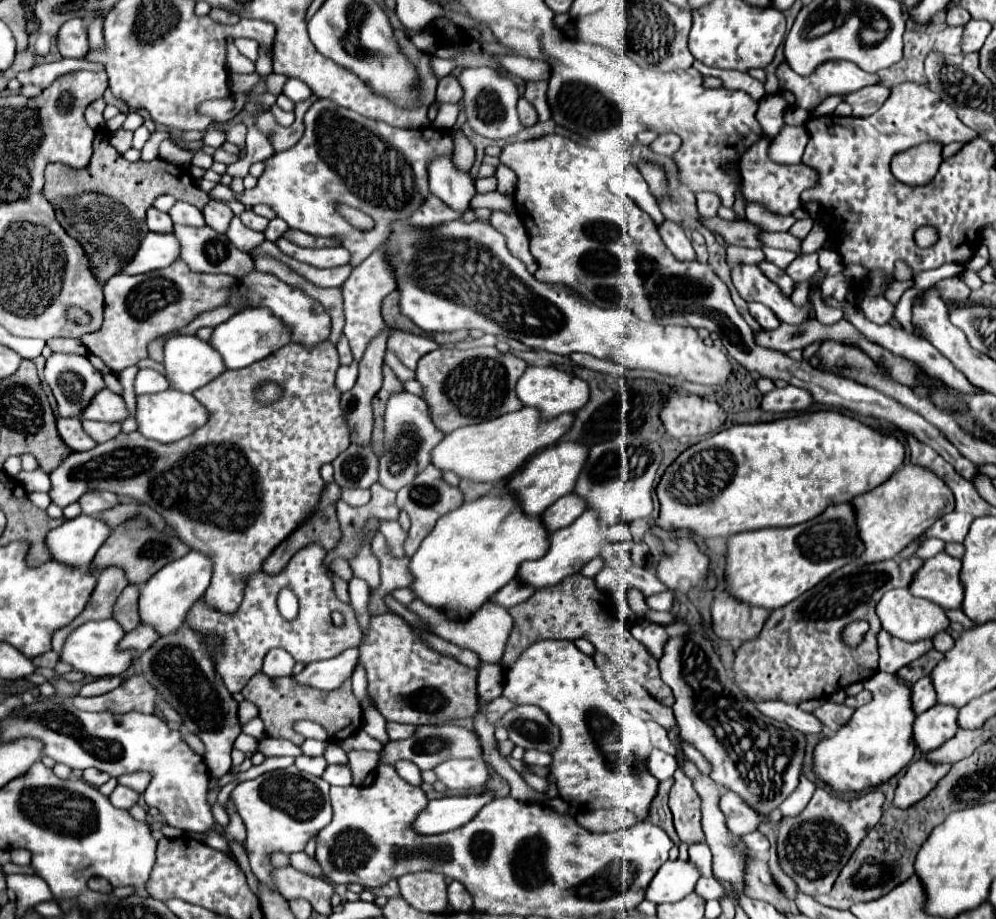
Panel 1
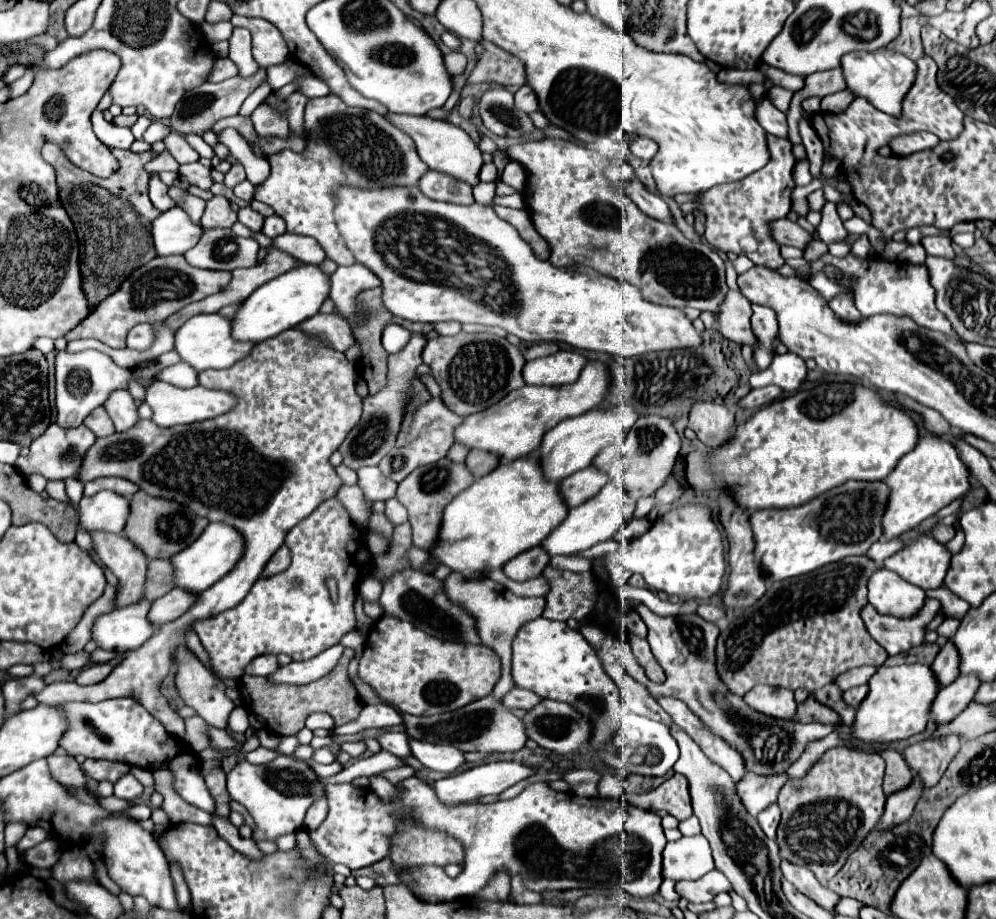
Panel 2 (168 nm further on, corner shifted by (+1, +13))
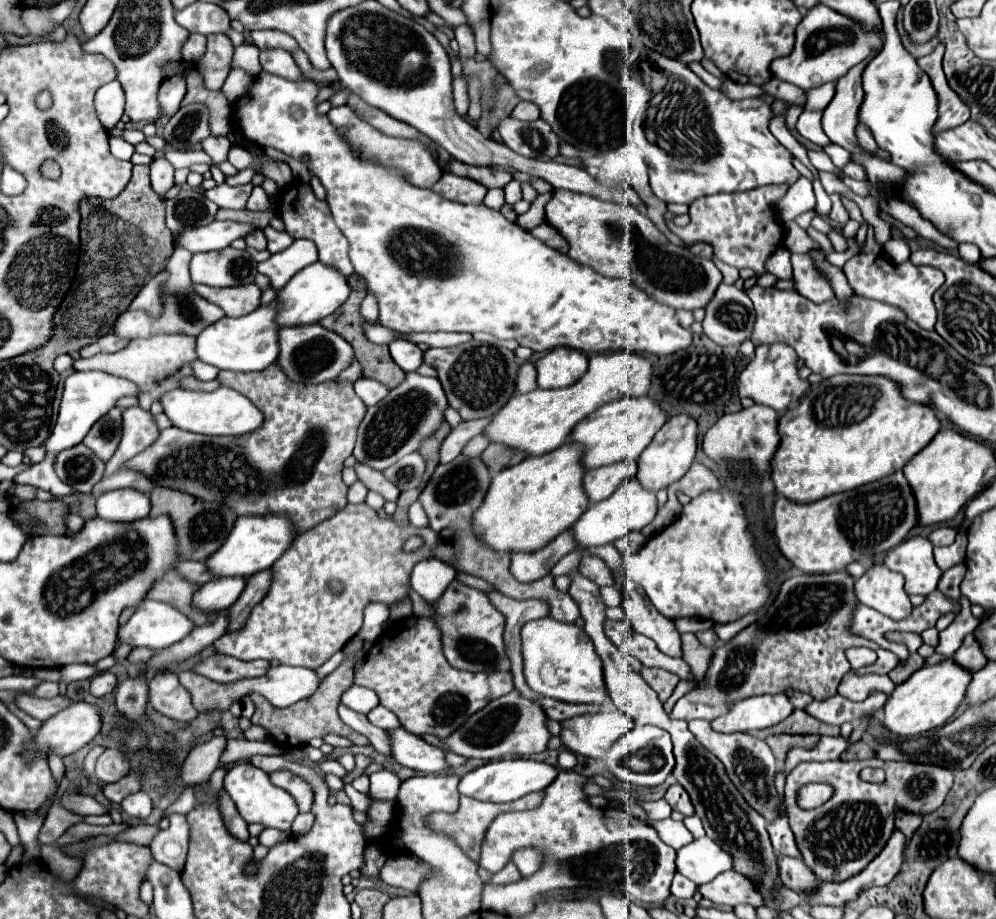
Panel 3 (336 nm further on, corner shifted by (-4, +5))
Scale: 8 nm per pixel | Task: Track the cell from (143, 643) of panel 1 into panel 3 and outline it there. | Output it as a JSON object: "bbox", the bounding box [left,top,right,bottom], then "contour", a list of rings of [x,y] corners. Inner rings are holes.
{"bbox":[193,578,245,612],"contour":[[[217,578],[203,584],[193,594],[193,608],[201,612],[219,612],[229,608],[245,588],[245,578]]]}

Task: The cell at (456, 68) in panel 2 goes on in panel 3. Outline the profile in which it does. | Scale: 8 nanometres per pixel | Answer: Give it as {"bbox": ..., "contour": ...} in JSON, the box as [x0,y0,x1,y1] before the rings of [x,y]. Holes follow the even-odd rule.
{"bbox":[455,26,475,58],"contour":[[[467,26],[455,28],[455,38],[459,42],[459,58],[473,58],[475,56],[475,38]]]}

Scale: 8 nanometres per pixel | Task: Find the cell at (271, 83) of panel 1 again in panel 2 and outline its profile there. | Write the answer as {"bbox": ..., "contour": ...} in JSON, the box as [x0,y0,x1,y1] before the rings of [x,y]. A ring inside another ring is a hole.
{"bbox":[208,58,238,82],"contour":[[[218,58],[218,60],[214,62],[210,74],[208,74],[208,80],[210,80],[210,82],[222,82],[222,80],[232,78],[232,76],[236,76],[236,74],[238,74],[238,68],[236,68],[236,64],[234,64],[230,58]]]}

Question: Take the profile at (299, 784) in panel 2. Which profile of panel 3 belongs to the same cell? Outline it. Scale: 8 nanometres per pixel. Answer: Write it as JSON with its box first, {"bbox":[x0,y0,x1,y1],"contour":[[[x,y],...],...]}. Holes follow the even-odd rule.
{"bbox":[225,762,299,830],"contour":[[[249,762],[235,764],[227,770],[225,790],[231,796],[231,800],[235,802],[239,814],[243,816],[243,820],[247,824],[263,824],[265,828],[291,830],[291,824],[293,824],[295,816],[299,814],[297,804],[293,804],[293,796],[289,796],[289,792],[285,792],[283,788],[277,788],[275,784],[271,784],[269,776]]]}

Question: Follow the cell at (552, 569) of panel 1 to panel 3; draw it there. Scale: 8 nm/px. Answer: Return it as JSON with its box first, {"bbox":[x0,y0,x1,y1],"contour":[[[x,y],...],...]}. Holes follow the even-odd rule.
{"bbox":[571,478,657,548],"contour":[[[629,478],[607,500],[591,504],[585,510],[585,514],[571,526],[571,534],[573,534],[573,540],[577,542],[577,548],[603,546],[603,544],[617,542],[619,538],[623,538],[633,530],[641,530],[655,518],[655,514],[657,514],[655,494],[641,488],[641,484],[635,478]]]}

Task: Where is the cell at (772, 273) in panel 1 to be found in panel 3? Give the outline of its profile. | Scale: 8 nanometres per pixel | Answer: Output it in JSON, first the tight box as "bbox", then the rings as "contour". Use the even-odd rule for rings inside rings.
{"bbox":[667,184,787,276],"contour":[[[775,184],[765,186],[749,192],[737,192],[737,194],[715,194],[697,198],[689,206],[689,218],[691,222],[685,228],[675,226],[671,220],[667,220],[667,226],[685,242],[693,244],[695,240],[705,240],[715,248],[715,258],[735,266],[735,268],[751,268],[759,276],[765,274],[765,264],[769,256],[785,246],[783,240],[787,236],[785,226],[777,214],[777,202],[785,196],[787,184]]]}

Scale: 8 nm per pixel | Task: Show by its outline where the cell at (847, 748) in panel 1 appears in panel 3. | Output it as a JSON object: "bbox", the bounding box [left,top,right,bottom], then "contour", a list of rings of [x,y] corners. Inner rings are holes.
{"bbox":[881,660,971,736],"contour":[[[945,660],[941,664],[923,666],[909,680],[899,684],[887,698],[883,706],[881,726],[897,736],[919,736],[929,730],[935,730],[947,722],[957,710],[957,706],[965,698],[967,684],[971,682],[971,674],[957,666],[953,660]]]}

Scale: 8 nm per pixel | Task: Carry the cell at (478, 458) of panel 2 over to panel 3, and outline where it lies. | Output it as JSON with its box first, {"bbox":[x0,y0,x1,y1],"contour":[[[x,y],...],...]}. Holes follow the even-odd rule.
{"bbox":[481,444,523,478],"contour":[[[489,444],[485,448],[485,452],[481,454],[481,460],[485,460],[485,466],[489,468],[491,478],[493,478],[499,470],[521,462],[523,454],[519,450],[511,450],[511,448],[501,446],[501,444]]]}

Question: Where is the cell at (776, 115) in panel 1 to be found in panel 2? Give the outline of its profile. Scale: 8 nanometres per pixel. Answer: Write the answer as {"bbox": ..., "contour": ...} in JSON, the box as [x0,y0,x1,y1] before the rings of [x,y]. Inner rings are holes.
{"bbox":[756,98,788,138],"contour":[[[768,98],[758,104],[758,108],[756,108],[756,118],[758,118],[760,126],[762,126],[768,134],[774,134],[774,136],[780,136],[780,138],[786,138],[786,136],[788,136],[786,114],[780,112],[778,108],[774,108]]]}

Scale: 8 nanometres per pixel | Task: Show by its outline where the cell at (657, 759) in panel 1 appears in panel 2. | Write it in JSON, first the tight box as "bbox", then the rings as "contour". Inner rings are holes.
{"bbox":[596,716,678,776],"contour":[[[634,716],[630,722],[626,722],[620,730],[616,730],[614,740],[610,744],[604,744],[602,748],[596,750],[596,756],[616,768],[624,770],[628,774],[642,774],[642,776],[664,776],[674,762],[678,760],[678,744],[672,738],[668,726],[654,722],[650,718]]]}

